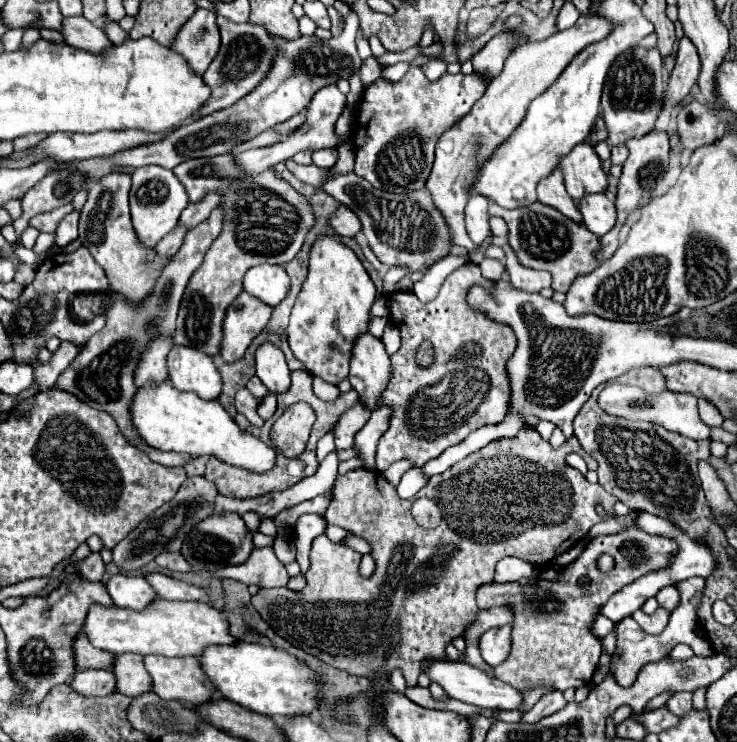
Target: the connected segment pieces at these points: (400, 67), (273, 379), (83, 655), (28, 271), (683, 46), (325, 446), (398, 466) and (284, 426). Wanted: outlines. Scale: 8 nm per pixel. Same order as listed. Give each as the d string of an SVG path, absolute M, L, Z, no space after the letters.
M400 62L400 64L394 64L394 66L386 66L384 74L380 78L388 80L388 82L398 82L408 68L410 68L410 64L406 64L406 62Z
M270 342L262 344L256 350L256 376L268 388L268 392L282 394L288 392L290 382L290 368L280 348L272 346Z
M80 634L74 642L74 652L76 652L76 670L90 670L90 668L112 668L112 658L114 654L100 650L92 646L86 638L86 634Z
M18 266L18 272L16 272L16 282L18 284L22 284L22 286L28 286L28 282L32 282L32 278L34 278L34 266Z
M684 36L678 44L676 66L668 80L668 94L670 94L668 102L670 104L680 102L696 84L698 74L700 74L700 58L696 54L696 46L692 46L692 40Z
M330 430L320 442L318 442L318 460L324 460L326 458L326 454L328 452L332 452L334 450L334 430Z
M402 458L402 460L398 460L398 462L394 462L384 474L392 480L392 484L394 486L398 486L398 482L400 482L400 476L408 470L408 468L412 468L414 466L414 462L412 460L408 460L408 458Z
M306 402L292 404L286 408L286 412L274 422L270 436L278 436L278 432L292 432L292 436L308 436L314 424L314 414L312 408Z

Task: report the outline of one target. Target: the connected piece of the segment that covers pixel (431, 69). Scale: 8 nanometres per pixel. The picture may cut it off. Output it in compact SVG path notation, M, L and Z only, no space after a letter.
M432 60L432 62L428 62L426 66L422 66L422 70L426 72L424 76L434 82L434 80L438 80L438 78L446 72L446 62L442 62L442 60Z

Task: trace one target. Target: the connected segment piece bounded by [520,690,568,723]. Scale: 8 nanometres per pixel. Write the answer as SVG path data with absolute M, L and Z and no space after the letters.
M550 690L533 706L528 712L522 714L520 722L523 723L537 723L542 718L550 716L558 710L562 710L566 706L566 698L562 696L560 690Z

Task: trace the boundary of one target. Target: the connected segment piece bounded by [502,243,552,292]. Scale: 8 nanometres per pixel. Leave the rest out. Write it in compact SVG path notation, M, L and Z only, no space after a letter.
M508 243L503 245L502 248L506 253L506 272L508 272L510 284L512 284L514 288L528 290L528 292L540 292L542 288L550 288L550 282L552 282L550 274L524 268L524 266L516 260L516 254L512 254Z

